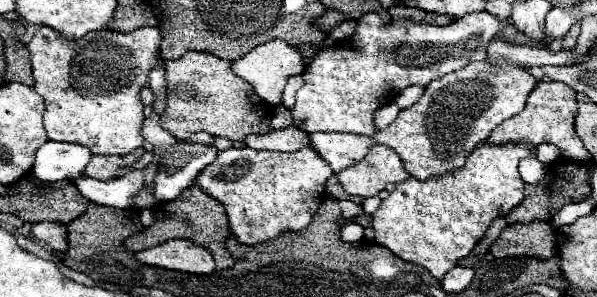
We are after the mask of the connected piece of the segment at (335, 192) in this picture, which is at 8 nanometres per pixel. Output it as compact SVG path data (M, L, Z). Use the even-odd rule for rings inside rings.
M332 174L330 178L328 178L328 182L326 182L326 194L330 196L330 198L336 198L336 200L350 200L350 202L356 202L356 204L362 204L364 200L362 200L362 196L352 196L352 194L348 194L344 188L342 188L342 184L338 182L338 178Z

